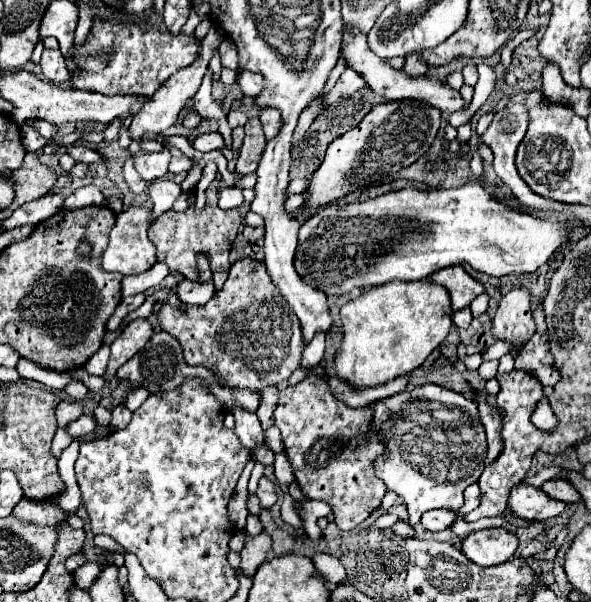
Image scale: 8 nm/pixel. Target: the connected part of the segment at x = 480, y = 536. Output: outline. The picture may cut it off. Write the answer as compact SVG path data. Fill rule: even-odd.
M489 528L473 532L463 540L463 554L479 566L497 566L513 558L517 536L505 528Z

